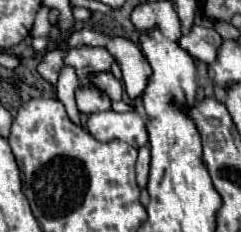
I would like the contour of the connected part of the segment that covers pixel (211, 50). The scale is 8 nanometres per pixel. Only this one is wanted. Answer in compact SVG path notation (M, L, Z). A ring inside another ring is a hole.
M194 25L190 29L190 33L182 35L180 45L196 59L204 61L204 63L214 63L214 59L218 57L218 47L222 45L222 37L208 27L200 27Z

